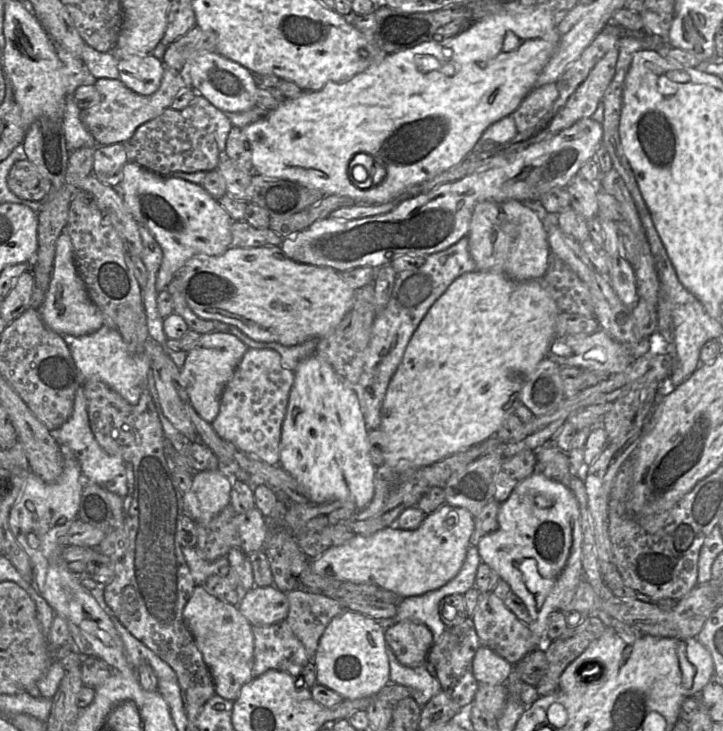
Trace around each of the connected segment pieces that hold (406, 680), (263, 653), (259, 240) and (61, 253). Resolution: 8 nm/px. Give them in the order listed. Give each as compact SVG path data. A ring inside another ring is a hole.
M388 645L386 652L390 666L390 683L412 689L411 697L418 705L424 706L442 690L439 680L428 671L427 667L424 665L418 667L402 665Z
M282 620L267 626L252 626L252 633L254 677L275 669L285 671L299 680L302 670L312 659L287 621Z
M234 221L231 234L231 246L240 248L280 246L285 239L269 228L257 229L245 221Z
M63 230L56 242L56 252L49 288L40 307L43 322L60 335L83 336L98 331L104 320L91 300L84 281L78 273L70 236Z

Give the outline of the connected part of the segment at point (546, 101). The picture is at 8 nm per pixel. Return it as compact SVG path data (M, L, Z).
M556 83L534 87L512 114L517 132L534 128L548 114L558 96Z

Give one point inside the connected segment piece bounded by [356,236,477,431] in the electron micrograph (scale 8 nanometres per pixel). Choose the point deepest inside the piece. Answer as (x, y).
(415, 291)

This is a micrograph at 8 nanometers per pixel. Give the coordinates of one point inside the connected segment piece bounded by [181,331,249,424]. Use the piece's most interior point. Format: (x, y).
(210, 364)

